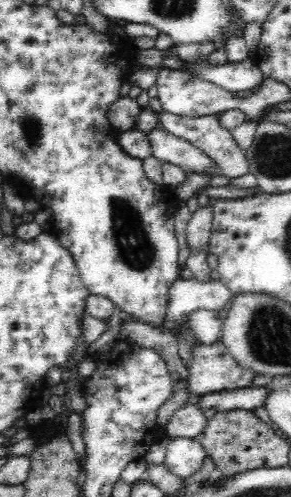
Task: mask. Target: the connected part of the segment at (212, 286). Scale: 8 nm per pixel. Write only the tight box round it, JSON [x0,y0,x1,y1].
[163,278,234,332]

